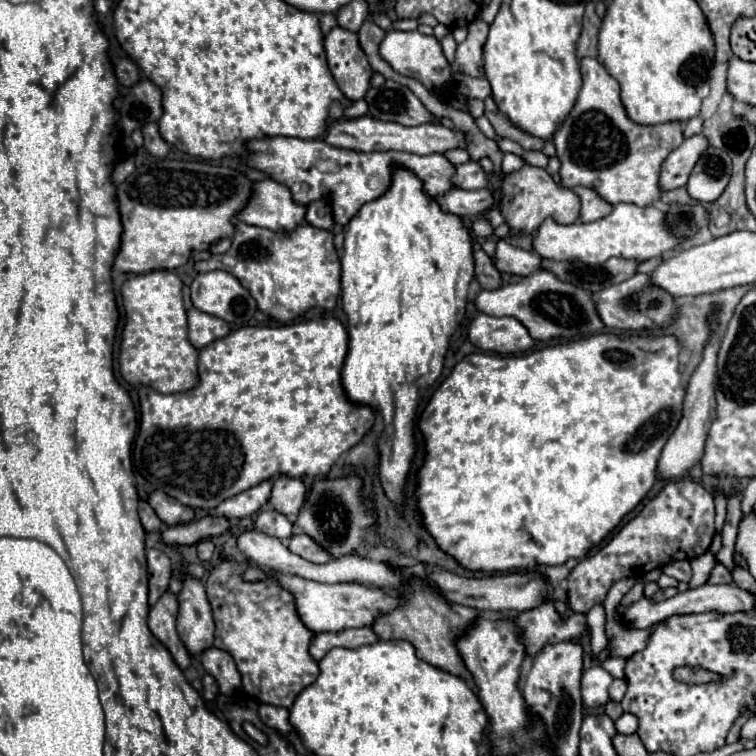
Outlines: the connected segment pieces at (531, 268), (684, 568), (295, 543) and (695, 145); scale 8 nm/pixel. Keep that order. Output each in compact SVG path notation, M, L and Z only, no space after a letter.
M506 240L496 242L496 252L492 256L492 262L500 272L506 272L506 274L528 276L540 270L540 256L536 256L534 252L516 248Z
M682 560L682 562L672 562L672 564L666 564L662 568L664 574L676 578L678 582L690 582L690 576L692 576L692 570L690 570L690 562L688 560Z
M304 534L292 536L290 542L288 542L288 548L290 548L294 554L302 556L304 560L308 560L308 562L324 564L324 562L332 560L332 556L328 556L328 552L324 552L310 536L304 536Z
M698 134L686 138L676 150L672 150L660 168L660 178L658 178L660 190L668 192L684 186L704 148L708 148L708 140L702 134Z

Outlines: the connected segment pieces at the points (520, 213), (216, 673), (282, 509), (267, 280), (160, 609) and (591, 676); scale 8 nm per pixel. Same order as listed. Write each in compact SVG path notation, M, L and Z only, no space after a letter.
M524 164L520 170L504 176L498 206L510 228L508 236L514 236L522 230L534 234L546 218L554 218L558 224L574 224L580 214L580 198L572 190L560 188L544 168L536 168L530 164Z
M210 648L208 652L202 652L200 660L202 660L202 666L206 668L206 672L210 672L218 680L222 694L230 696L242 686L240 672L238 672L232 656L228 656L228 652Z
M280 476L272 484L270 504L276 512L288 516L294 522L304 504L304 496L306 496L306 486L302 480Z
M238 222L234 230L236 232L232 238L230 250L224 256L216 254L210 260L196 262L194 264L196 272L228 270L252 294L258 308L264 314L268 314L280 322L290 322L290 320L302 318L314 306L320 306L324 310L332 310L336 306L336 300L340 294L340 258L338 258L338 252L334 248L334 234L332 232L312 228L306 222L302 222L296 230L286 232L286 234L278 234L278 232L272 232L266 228L258 228L258 226L248 226L244 222Z
M164 592L160 596L160 600L156 602L156 606L150 610L148 626L150 626L150 632L170 650L172 658L176 660L176 664L184 670L190 664L190 654L184 648L182 640L178 638L176 614L178 614L178 598L176 598L176 594Z
M592 666L582 676L582 698L590 708L604 706L608 702L608 686L612 684L612 676L602 666Z

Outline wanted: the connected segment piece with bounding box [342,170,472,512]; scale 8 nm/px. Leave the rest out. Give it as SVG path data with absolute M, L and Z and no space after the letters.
M396 170L396 176L392 176L392 188L388 188L388 192L384 196L380 196L380 200L372 200L368 204L364 204L364 208L360 208L356 218L346 226L344 252L342 252L342 308L348 316L348 336L350 336L350 340L348 340L348 356L346 356L342 368L342 386L344 386L344 392L346 392L350 402L370 406L376 414L380 414L384 418L386 430L378 438L378 454L380 454L378 474L380 474L380 486L382 486L386 498L392 500L392 504L398 508L398 512L402 512L402 506L404 506L406 478L408 478L408 472L412 468L412 458L414 458L414 452L416 452L416 440L414 440L416 408L418 408L422 392L426 388L430 388L442 374L444 356L448 352L450 336L454 334L454 330L458 328L458 324L464 318L466 296L468 296L470 282L472 282L470 232L464 228L462 220L456 220L456 216L448 216L446 212L440 212L440 208L436 208L436 200L432 200L432 196L428 196L420 188L420 180L416 180L416 176L412 176L412 172Z

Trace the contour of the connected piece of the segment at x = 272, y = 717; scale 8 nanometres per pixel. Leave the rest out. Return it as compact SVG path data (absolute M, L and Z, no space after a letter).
M262 704L260 710L258 710L258 716L268 728L274 728L280 734L288 734L292 730L292 726L288 722L288 710L286 708L276 708L276 706L270 706L270 704Z

